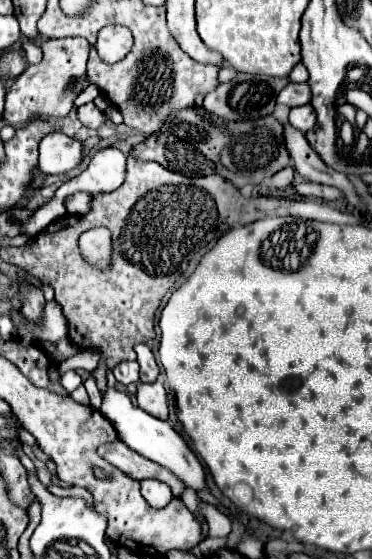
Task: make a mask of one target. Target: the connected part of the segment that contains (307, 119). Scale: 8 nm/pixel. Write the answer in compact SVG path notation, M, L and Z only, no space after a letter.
M305 104L305 106L293 108L289 112L289 124L295 126L297 130L301 130L301 132L309 132L311 128L315 128L315 112L313 112L313 106L311 104Z

